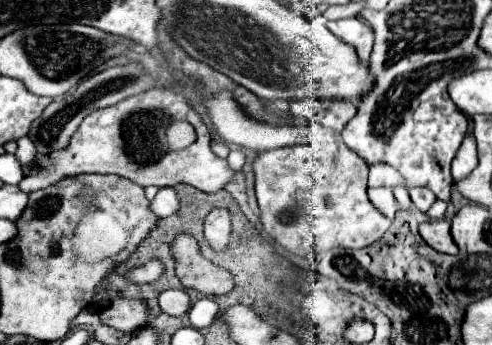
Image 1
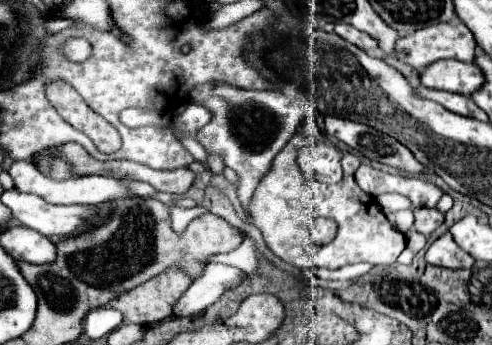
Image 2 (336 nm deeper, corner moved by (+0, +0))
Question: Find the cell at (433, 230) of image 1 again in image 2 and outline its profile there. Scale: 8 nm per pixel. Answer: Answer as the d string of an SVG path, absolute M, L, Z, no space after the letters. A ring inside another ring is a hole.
M444 233L430 245L430 249L426 251L426 261L444 269L470 269L474 265L474 259L458 249L450 233Z

